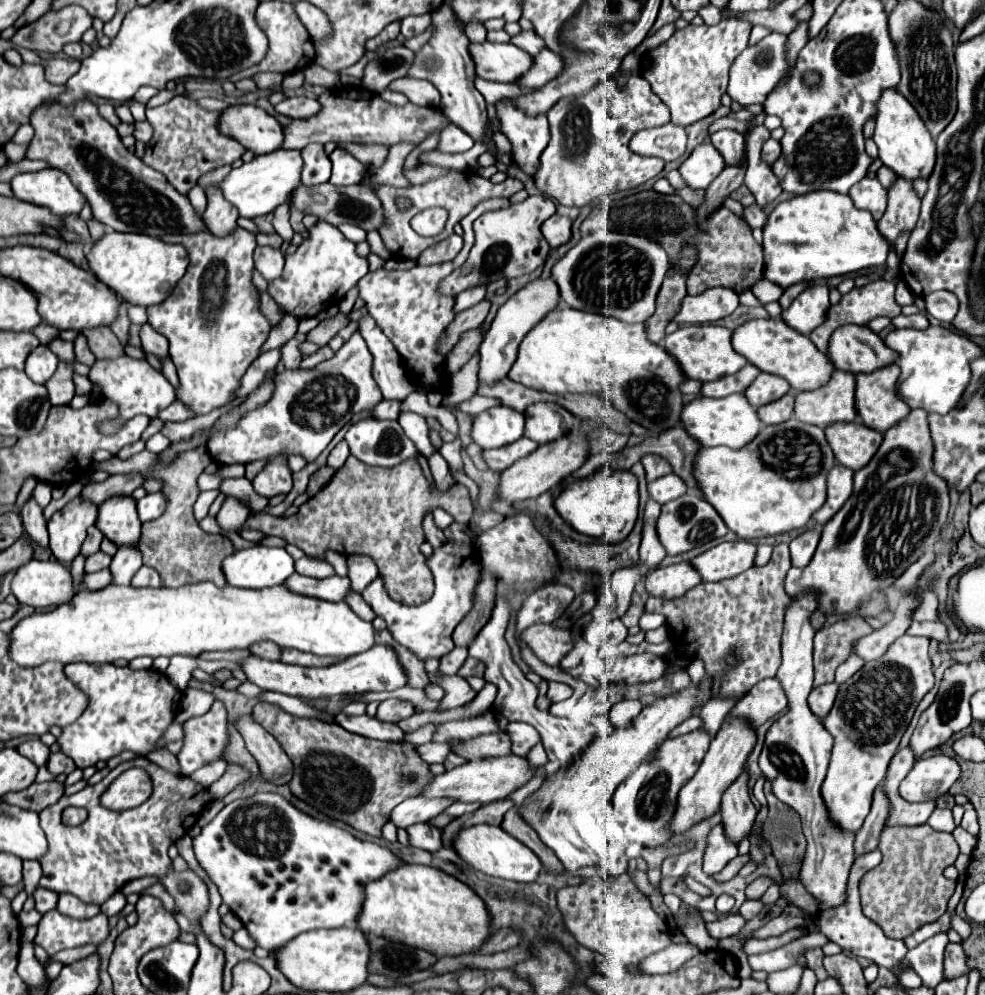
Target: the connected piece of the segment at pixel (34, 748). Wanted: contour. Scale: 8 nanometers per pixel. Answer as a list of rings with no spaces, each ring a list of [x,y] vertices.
[[[32,737],[32,739],[28,739],[28,741],[24,741],[24,743],[18,745],[18,753],[24,755],[24,757],[28,757],[38,767],[42,767],[48,761],[50,749],[38,737]]]

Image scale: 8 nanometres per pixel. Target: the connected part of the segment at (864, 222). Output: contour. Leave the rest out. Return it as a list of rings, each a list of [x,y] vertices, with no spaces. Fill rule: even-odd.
[[[814,191],[782,201],[764,225],[764,275],[784,289],[800,281],[886,265],[888,253],[890,243],[878,231],[872,213],[856,209],[848,195],[836,191]]]

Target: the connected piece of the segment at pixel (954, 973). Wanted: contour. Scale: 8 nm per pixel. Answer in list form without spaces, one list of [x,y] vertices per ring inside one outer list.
[[[948,943],[946,953],[944,953],[944,975],[946,975],[946,979],[958,977],[966,971],[968,971],[968,967],[966,967],[962,945],[960,943]]]

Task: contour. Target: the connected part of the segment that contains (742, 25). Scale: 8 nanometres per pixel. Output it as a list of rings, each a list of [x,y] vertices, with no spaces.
[[[720,21],[718,25],[686,25],[684,29],[676,31],[666,43],[650,51],[640,59],[640,69],[642,77],[652,85],[652,91],[668,105],[672,113],[672,121],[676,125],[690,125],[698,119],[708,117],[720,107],[720,97],[728,87],[728,73],[734,63],[734,59],[748,47],[748,35],[750,35],[752,25],[746,21]]]

